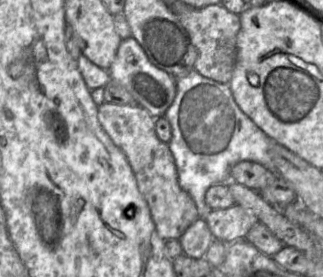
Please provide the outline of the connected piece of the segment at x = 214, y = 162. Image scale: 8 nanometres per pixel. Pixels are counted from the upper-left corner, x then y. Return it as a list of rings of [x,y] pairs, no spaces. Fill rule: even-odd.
[[[196,70],[176,78],[176,96],[163,115],[170,123],[172,137],[169,149],[174,157],[178,181],[194,200],[199,218],[212,210],[205,202],[205,193],[215,184],[231,180],[232,167],[241,161],[261,164],[275,171],[269,154],[272,140],[238,106],[229,84],[204,77]]]

